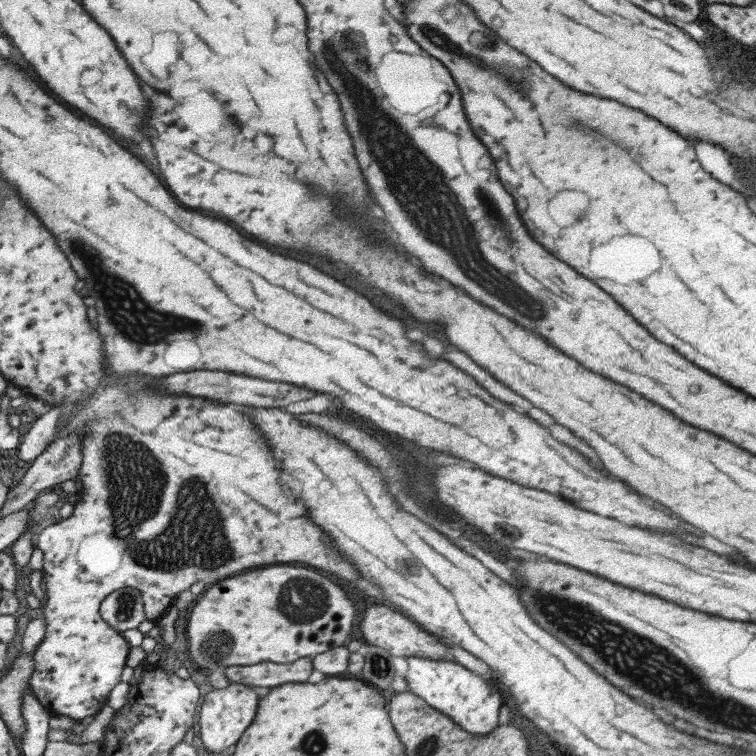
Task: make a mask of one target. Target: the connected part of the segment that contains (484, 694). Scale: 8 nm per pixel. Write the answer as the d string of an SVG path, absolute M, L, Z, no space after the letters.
M406 657L405 679L407 690L435 710L447 715L461 729L471 734L487 734L497 727L499 707L504 705L503 693L493 688L493 683L467 670L453 661L427 659L427 657Z

